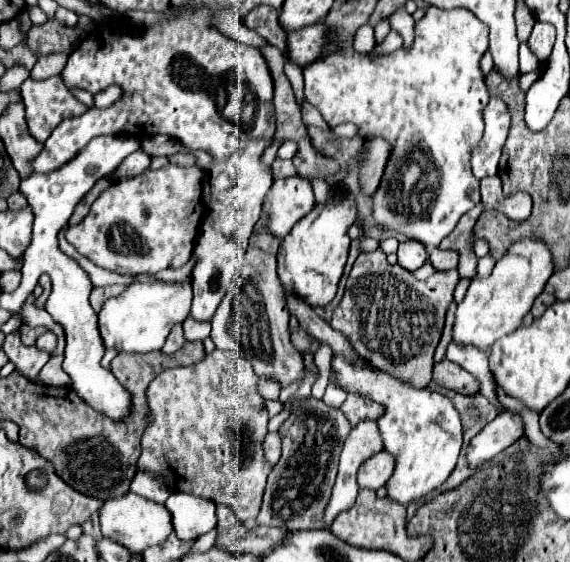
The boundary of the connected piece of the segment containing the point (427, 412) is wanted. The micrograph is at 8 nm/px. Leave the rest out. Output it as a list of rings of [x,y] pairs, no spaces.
[[[342,357],[332,359],[332,371],[338,373],[338,383],[346,391],[358,391],[360,395],[382,403],[386,409],[378,419],[378,427],[384,441],[384,451],[396,459],[394,473],[384,485],[386,497],[400,503],[402,507],[408,507],[412,501],[422,499],[440,487],[456,467],[464,443],[462,421],[452,401],[428,387],[412,389],[384,371],[356,369]]]

